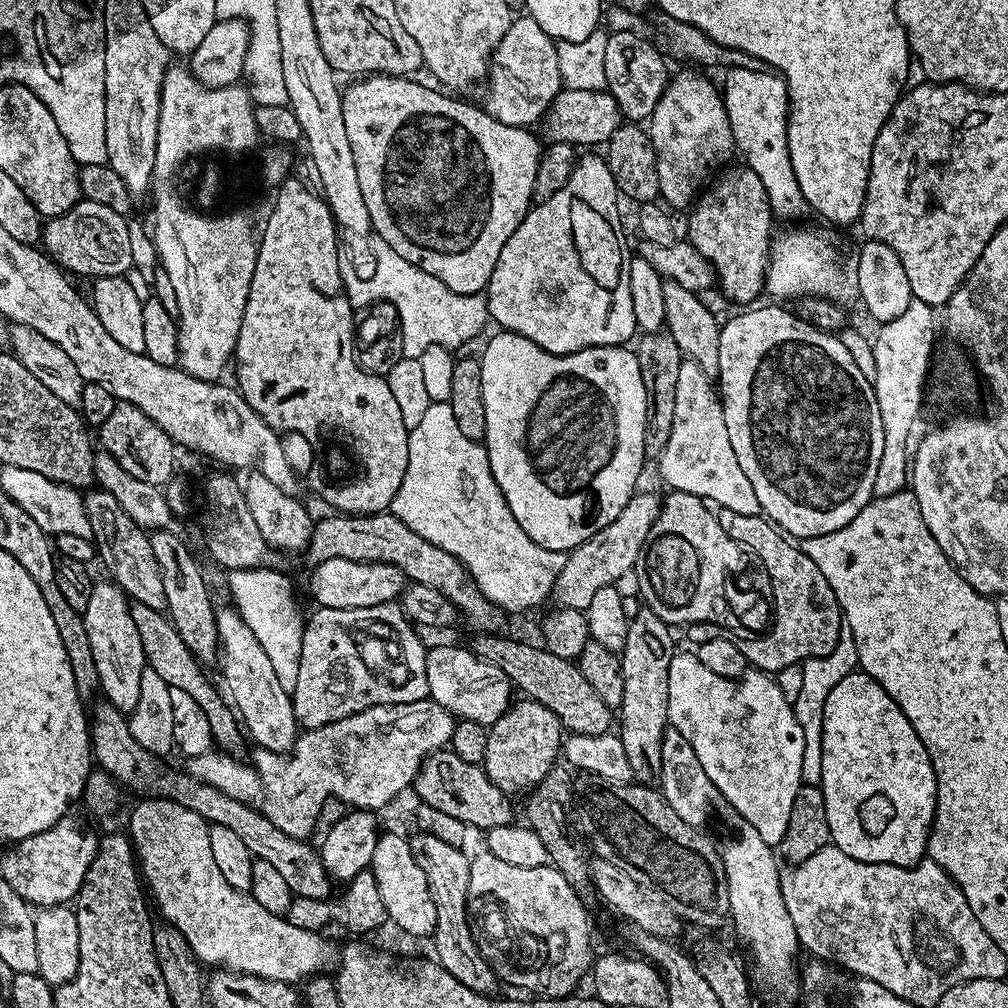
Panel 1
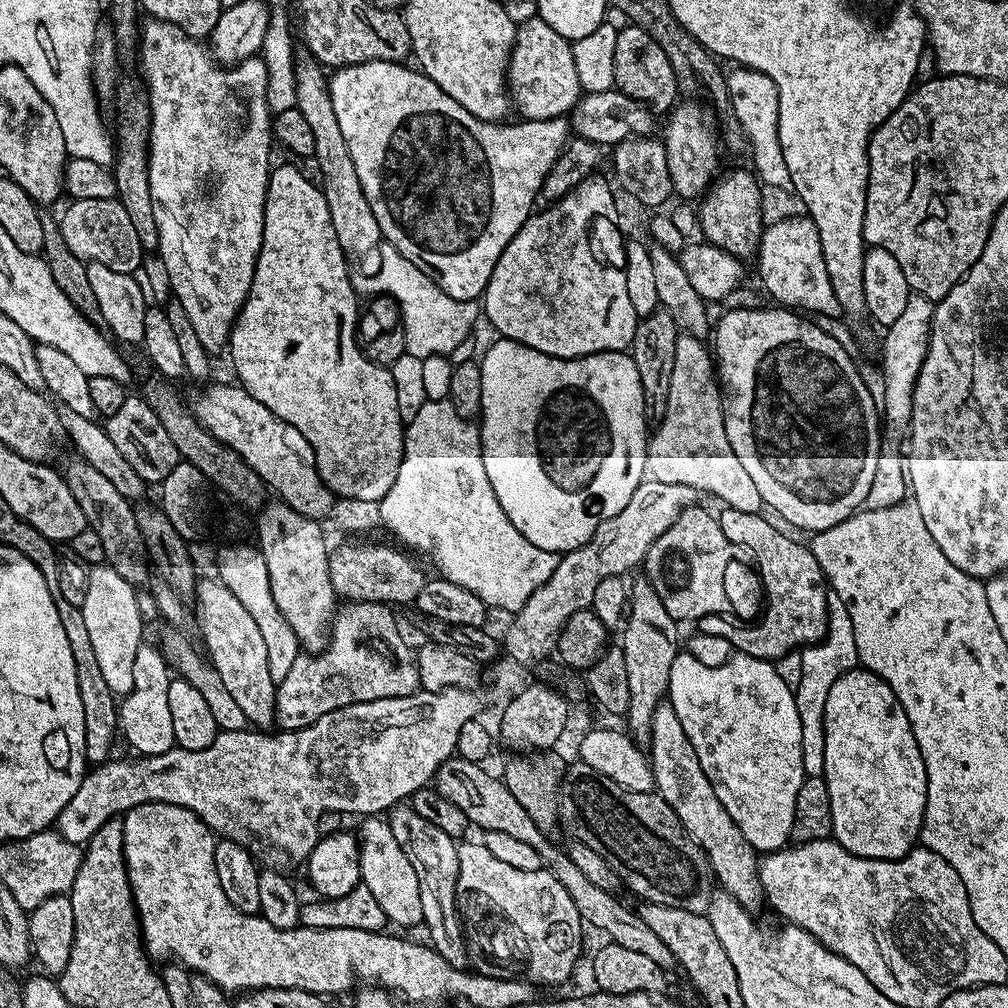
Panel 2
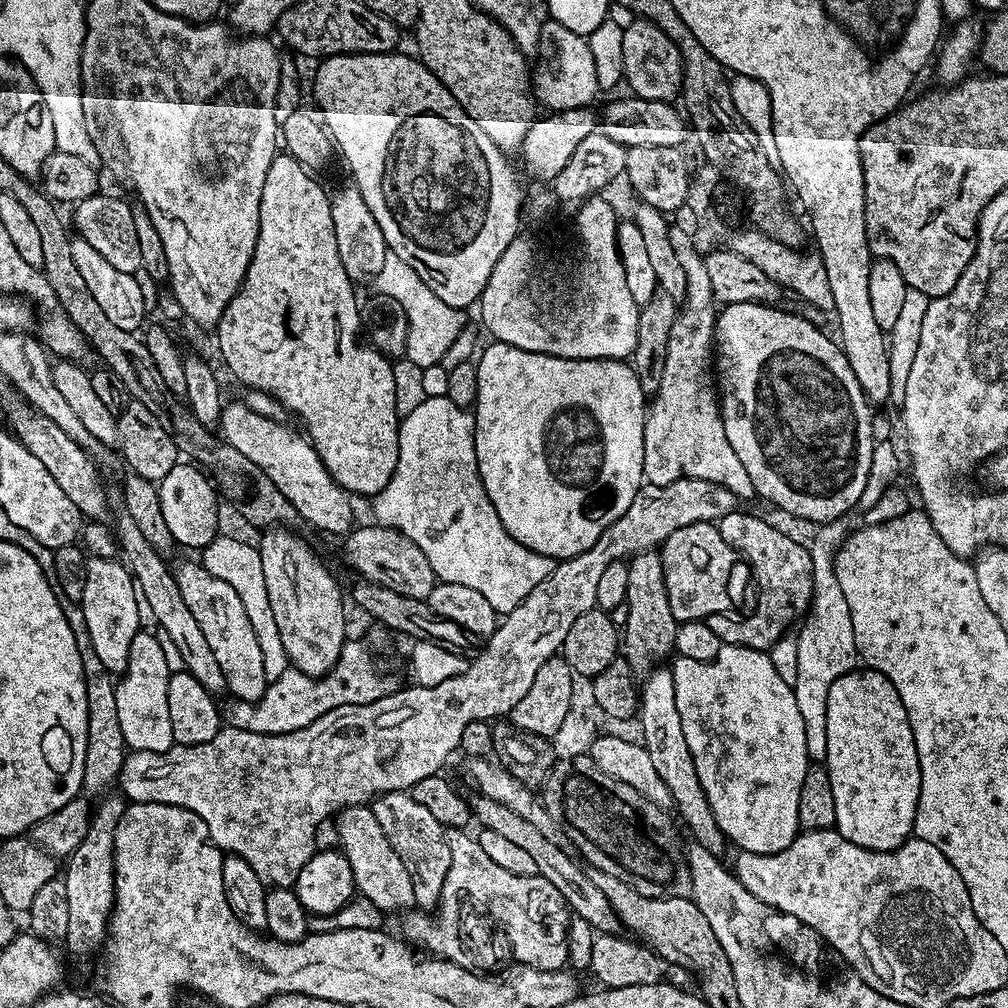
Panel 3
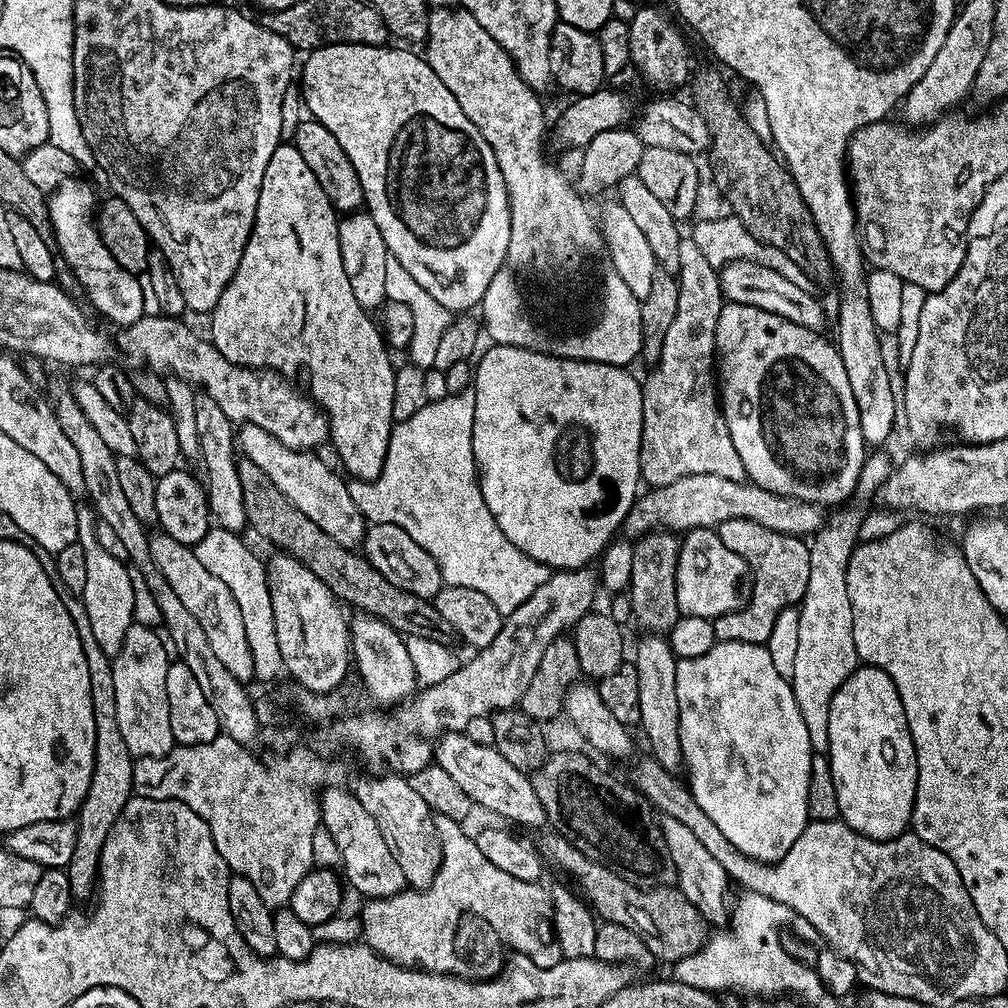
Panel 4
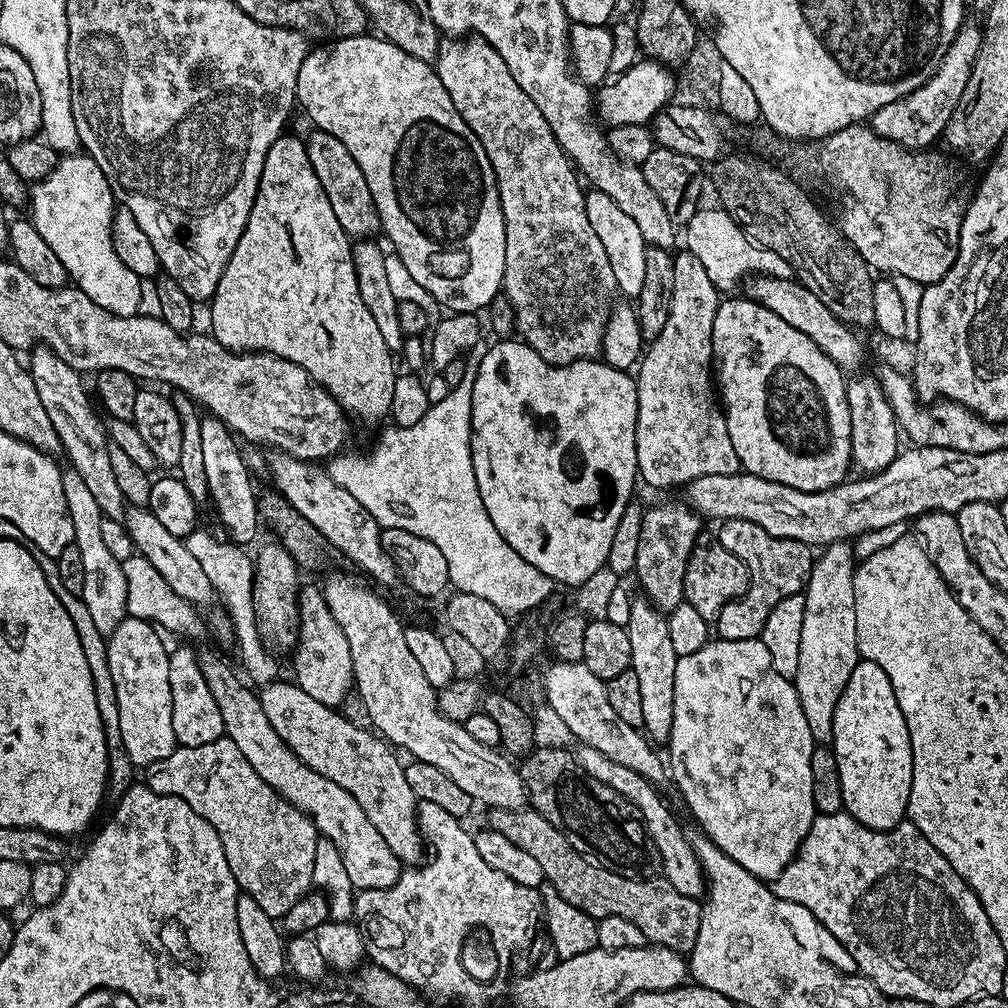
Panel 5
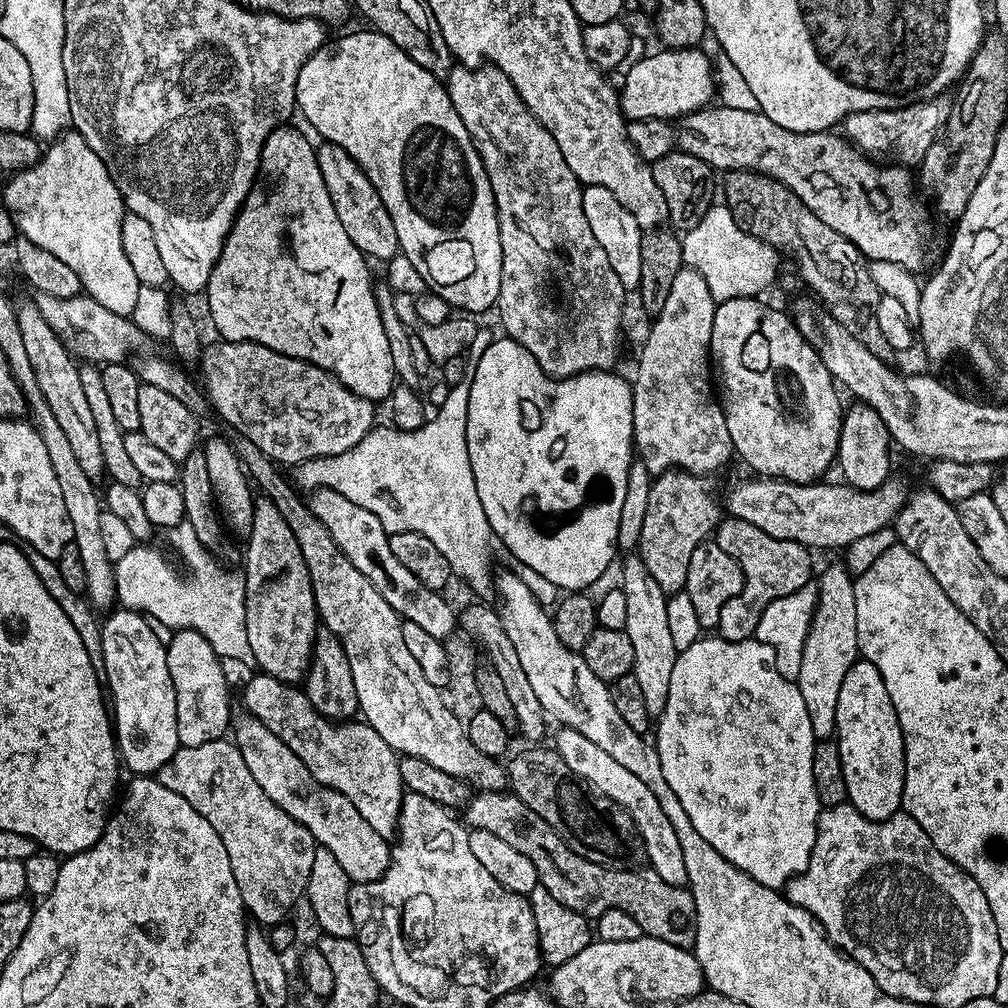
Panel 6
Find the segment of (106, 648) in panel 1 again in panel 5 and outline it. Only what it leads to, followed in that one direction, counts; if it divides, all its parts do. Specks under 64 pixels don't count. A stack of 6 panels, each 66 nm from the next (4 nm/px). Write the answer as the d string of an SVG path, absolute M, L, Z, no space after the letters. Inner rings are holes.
M71 466L61 471L62 494L66 494L66 506L70 510L70 522L74 522L74 542L82 554L82 566L86 569L84 583L84 601L86 610L90 610L90 619L105 638L111 636L114 629L128 615L126 606L126 574L123 563L110 554L110 549L102 539L102 522L106 519L98 502L90 495L86 482Z

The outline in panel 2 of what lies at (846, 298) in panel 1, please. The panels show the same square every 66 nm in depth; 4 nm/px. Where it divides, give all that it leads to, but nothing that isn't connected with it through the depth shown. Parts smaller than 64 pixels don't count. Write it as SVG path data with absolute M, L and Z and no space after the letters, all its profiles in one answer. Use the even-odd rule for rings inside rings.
M807 214L799 215L774 223L771 221L761 233L756 251L760 278L767 286L767 292L775 299L773 301L779 305L796 308L800 306L805 309L802 309L805 313L811 315L824 314L824 316L842 318L841 303L835 297L834 288L830 283L818 228Z

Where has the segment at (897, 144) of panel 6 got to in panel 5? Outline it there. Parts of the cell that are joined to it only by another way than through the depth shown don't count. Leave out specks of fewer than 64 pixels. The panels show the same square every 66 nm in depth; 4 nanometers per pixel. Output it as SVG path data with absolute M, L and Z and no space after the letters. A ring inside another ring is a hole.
M965 22L960 25L960 33L954 38L938 66L938 70L918 90L882 106L870 118L870 126L882 138L893 140L909 150L928 150L935 140L944 135L946 126L966 91L966 82L970 82L970 70L974 70L974 58L984 45L984 33L981 25Z

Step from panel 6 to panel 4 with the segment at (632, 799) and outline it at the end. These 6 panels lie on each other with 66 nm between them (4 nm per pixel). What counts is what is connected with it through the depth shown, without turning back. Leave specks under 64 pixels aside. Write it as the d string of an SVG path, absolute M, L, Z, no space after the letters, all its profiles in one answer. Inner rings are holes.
M661 815L658 823L660 835L663 836L670 858L676 867L675 887L679 888L680 893L686 898L690 898L690 902L694 902L694 906L703 914L709 925L727 925L730 919L730 896L728 900L730 879L722 862L718 862L718 858L714 858L714 854L710 854L710 850L706 850L706 846L698 842L690 826L682 826L678 818Z

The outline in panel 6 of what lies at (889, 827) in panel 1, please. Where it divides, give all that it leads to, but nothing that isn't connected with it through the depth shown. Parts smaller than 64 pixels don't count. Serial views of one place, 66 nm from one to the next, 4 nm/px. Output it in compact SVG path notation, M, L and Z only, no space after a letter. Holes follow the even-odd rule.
M860 658L846 670L846 678L842 678L842 690L838 690L838 714L836 715L836 731L834 739L842 758L842 774L846 778L848 791L847 803L853 804L862 814L871 820L885 820L895 812L901 811L904 799L904 739L898 722L890 694L886 690L886 682L882 682L882 674L878 674L878 666L869 660Z

